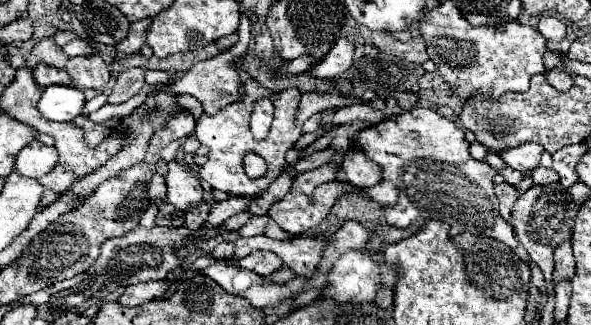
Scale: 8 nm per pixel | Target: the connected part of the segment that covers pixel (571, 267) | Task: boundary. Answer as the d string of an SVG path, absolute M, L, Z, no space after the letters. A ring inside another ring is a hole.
M571 241L559 245L555 249L555 273L553 273L553 285L559 281L557 277L561 279L573 279L575 275L575 259L573 259L573 253L571 253Z

